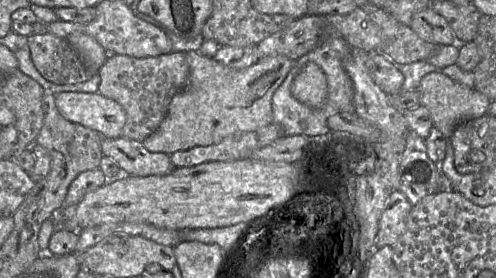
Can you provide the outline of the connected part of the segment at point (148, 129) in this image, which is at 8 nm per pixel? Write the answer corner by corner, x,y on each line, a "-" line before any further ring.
171,52
146,58
108,53
108,58
97,74
100,76
98,92
116,101
126,113
121,137
142,142
158,129
167,114
171,100
186,86
189,64
186,52

